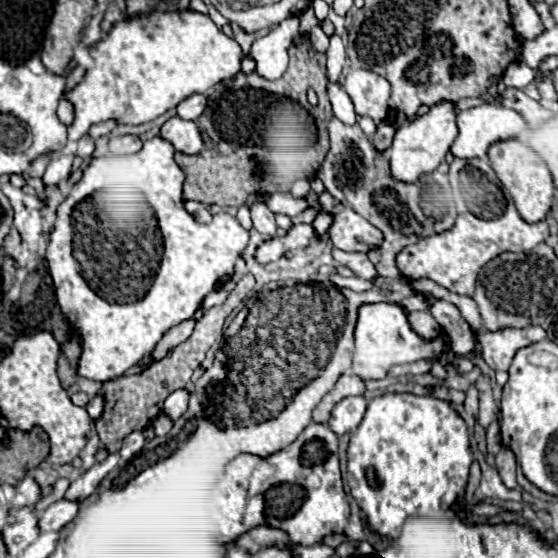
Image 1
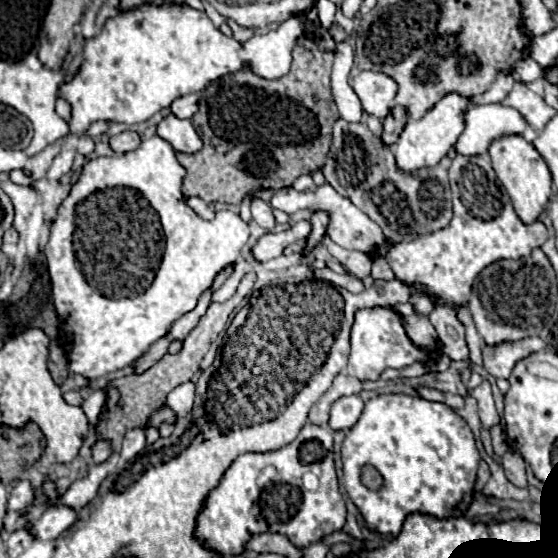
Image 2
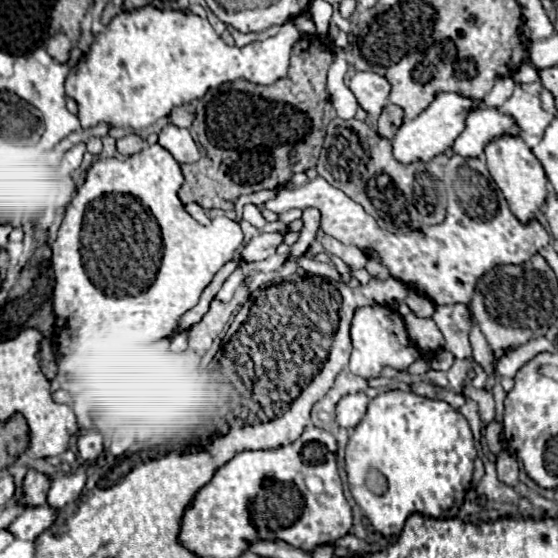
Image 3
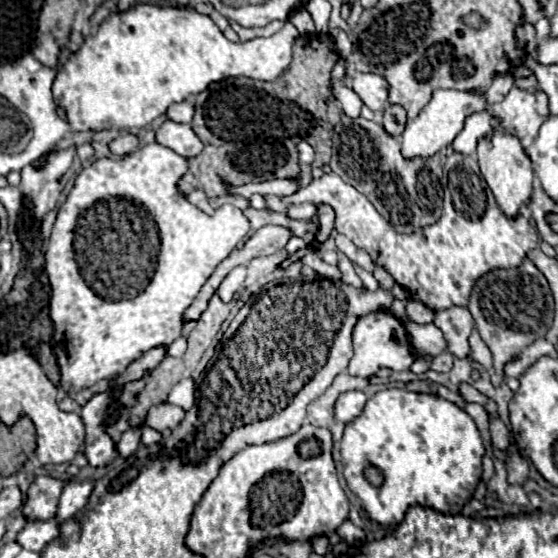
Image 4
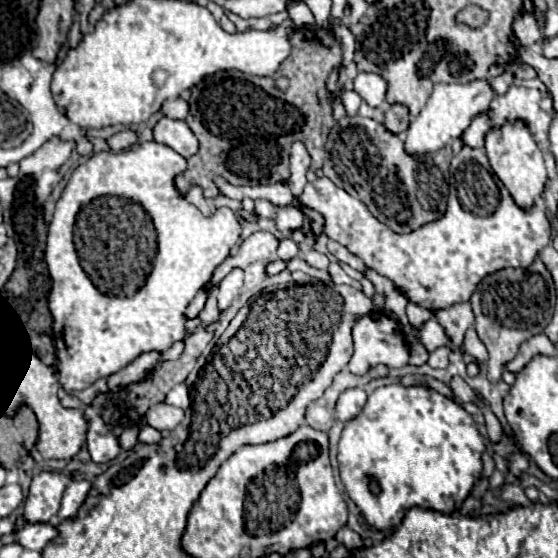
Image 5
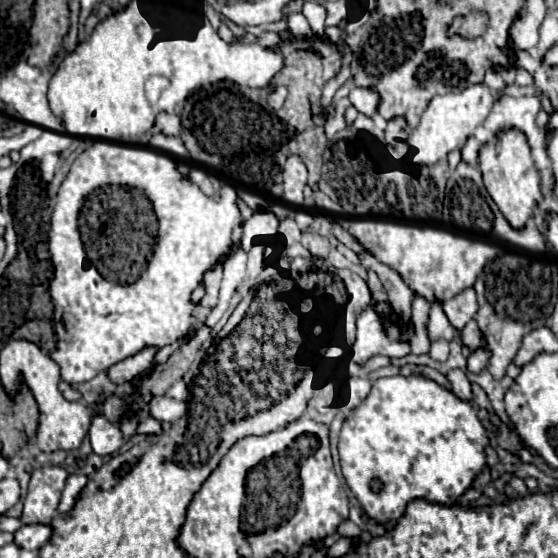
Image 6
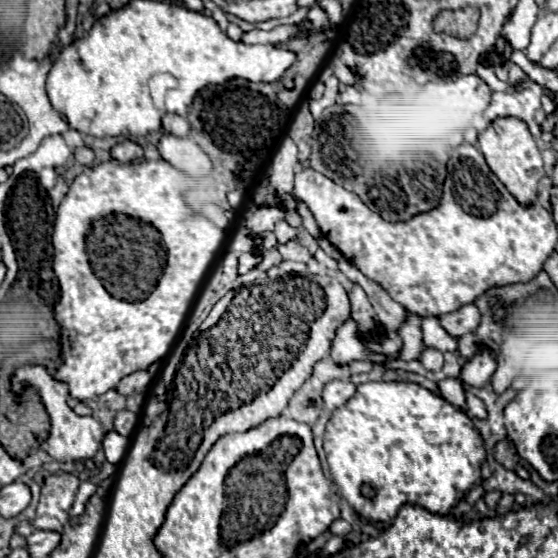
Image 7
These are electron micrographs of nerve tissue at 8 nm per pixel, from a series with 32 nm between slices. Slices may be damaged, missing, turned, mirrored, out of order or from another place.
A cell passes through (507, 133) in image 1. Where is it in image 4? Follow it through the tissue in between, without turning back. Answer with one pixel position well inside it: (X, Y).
(480, 125)

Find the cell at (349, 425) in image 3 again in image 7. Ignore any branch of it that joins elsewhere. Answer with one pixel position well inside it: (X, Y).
(335, 395)

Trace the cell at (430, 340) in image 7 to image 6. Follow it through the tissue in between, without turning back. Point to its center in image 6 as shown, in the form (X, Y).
(439, 328)

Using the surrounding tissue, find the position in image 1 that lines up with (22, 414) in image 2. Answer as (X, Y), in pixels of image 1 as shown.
(27, 416)

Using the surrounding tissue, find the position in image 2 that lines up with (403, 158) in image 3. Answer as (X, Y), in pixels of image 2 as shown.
(408, 161)

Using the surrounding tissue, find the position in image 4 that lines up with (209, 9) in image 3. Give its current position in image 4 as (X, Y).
(211, 7)

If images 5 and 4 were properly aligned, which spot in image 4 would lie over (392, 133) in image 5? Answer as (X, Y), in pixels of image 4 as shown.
(392, 132)

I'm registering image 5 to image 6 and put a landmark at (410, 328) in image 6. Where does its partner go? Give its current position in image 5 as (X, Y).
(408, 337)

